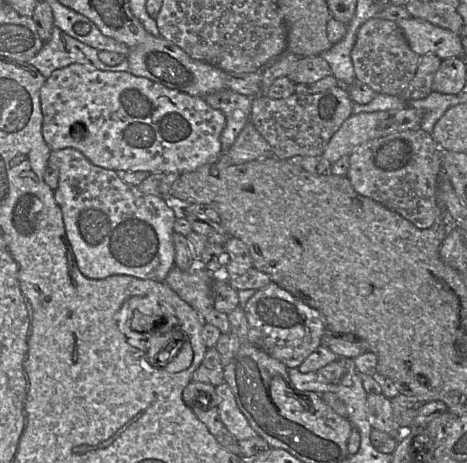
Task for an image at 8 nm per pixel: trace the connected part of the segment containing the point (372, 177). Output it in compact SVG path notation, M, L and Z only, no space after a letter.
M421 128L392 133L360 145L348 160L346 178L358 194L398 213L418 229L430 228L439 218L436 195L443 172L441 148L431 134Z

